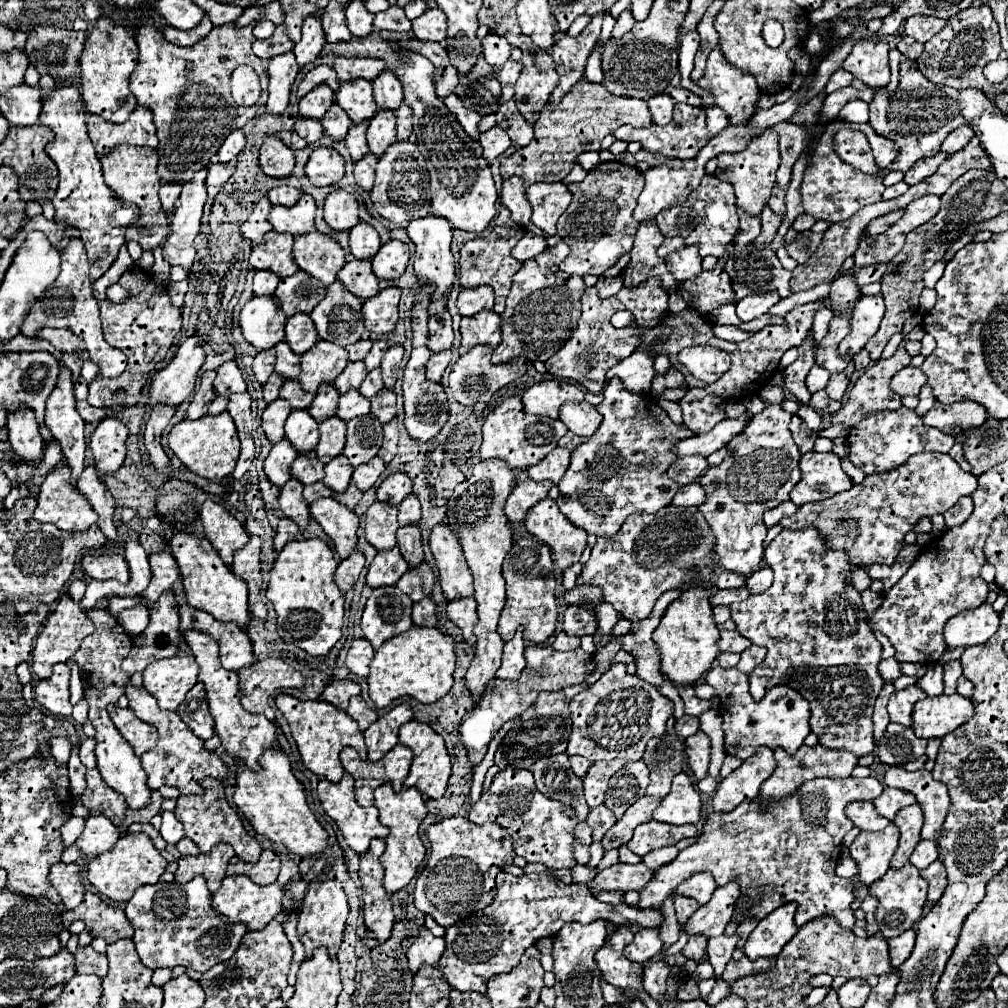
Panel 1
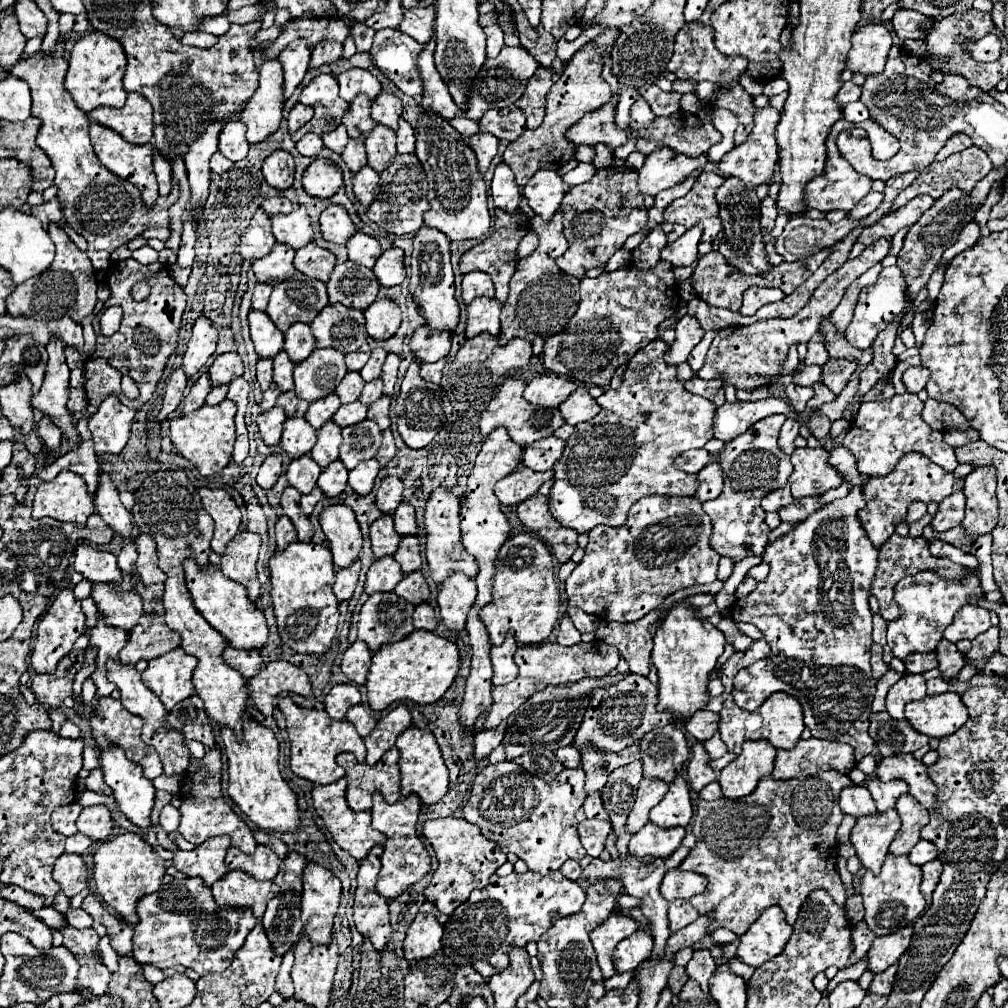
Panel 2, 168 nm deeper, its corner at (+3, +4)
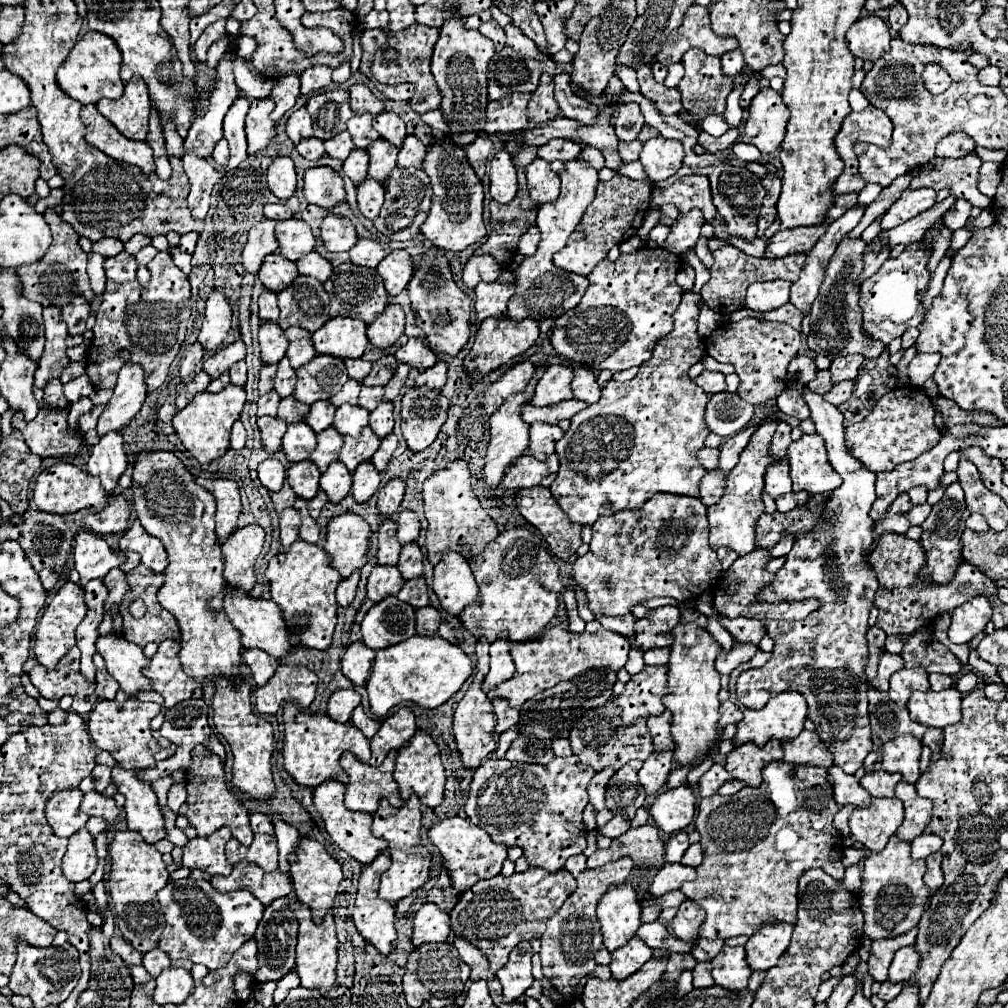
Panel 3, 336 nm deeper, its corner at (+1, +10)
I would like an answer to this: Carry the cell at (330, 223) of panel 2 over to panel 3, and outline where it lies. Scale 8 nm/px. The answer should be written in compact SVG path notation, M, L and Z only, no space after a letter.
M328 214L322 222L322 242L330 252L348 252L358 242L358 234L348 218Z

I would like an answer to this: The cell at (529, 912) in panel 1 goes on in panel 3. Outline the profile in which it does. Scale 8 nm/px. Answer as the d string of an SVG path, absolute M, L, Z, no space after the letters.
M532 866L522 874L514 872L510 878L500 874L490 880L480 880L460 896L458 904L450 912L452 930L456 936L466 938L480 948L490 962L490 970L498 972L508 962L508 954L518 942L542 936L546 930L546 920L558 912L574 890L576 878L570 872L560 870L550 874L544 868Z

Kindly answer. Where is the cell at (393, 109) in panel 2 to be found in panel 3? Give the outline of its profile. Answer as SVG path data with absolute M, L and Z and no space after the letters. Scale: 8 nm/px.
M382 112L374 116L374 128L378 130L382 140L388 140L392 146L402 148L402 140L406 138L406 126L398 114Z

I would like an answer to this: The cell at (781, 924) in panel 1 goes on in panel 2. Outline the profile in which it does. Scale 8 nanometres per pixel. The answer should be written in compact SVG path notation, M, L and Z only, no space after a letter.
M770 906L764 914L748 928L746 934L740 936L736 956L750 966L762 966L770 958L778 956L788 938L792 934L792 926L786 922L782 910L778 906Z

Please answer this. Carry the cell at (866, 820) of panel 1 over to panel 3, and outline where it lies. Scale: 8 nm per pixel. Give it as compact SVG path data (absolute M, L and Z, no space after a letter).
M832 764L828 768L826 780L830 780L832 792L834 792L834 800L838 804L842 804L842 806L844 804L854 804L854 806L860 806L860 808L870 806L872 796L860 786L860 782L854 776L842 772L842 768L838 768L836 764Z

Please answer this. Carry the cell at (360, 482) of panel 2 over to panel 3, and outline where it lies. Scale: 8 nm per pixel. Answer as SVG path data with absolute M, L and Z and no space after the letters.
M364 462L360 464L354 474L352 474L354 482L352 482L352 496L356 502L368 502L370 496L376 492L378 484L380 484L380 474L376 472L374 464Z

